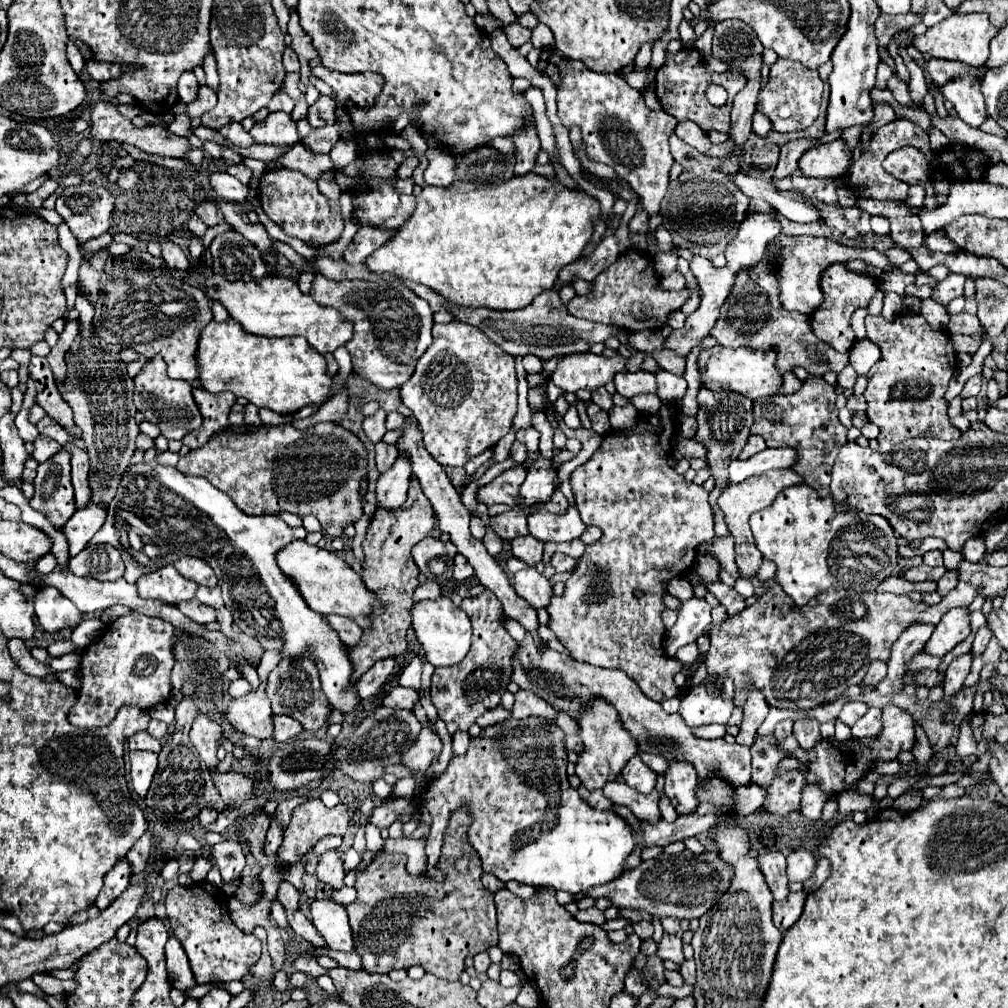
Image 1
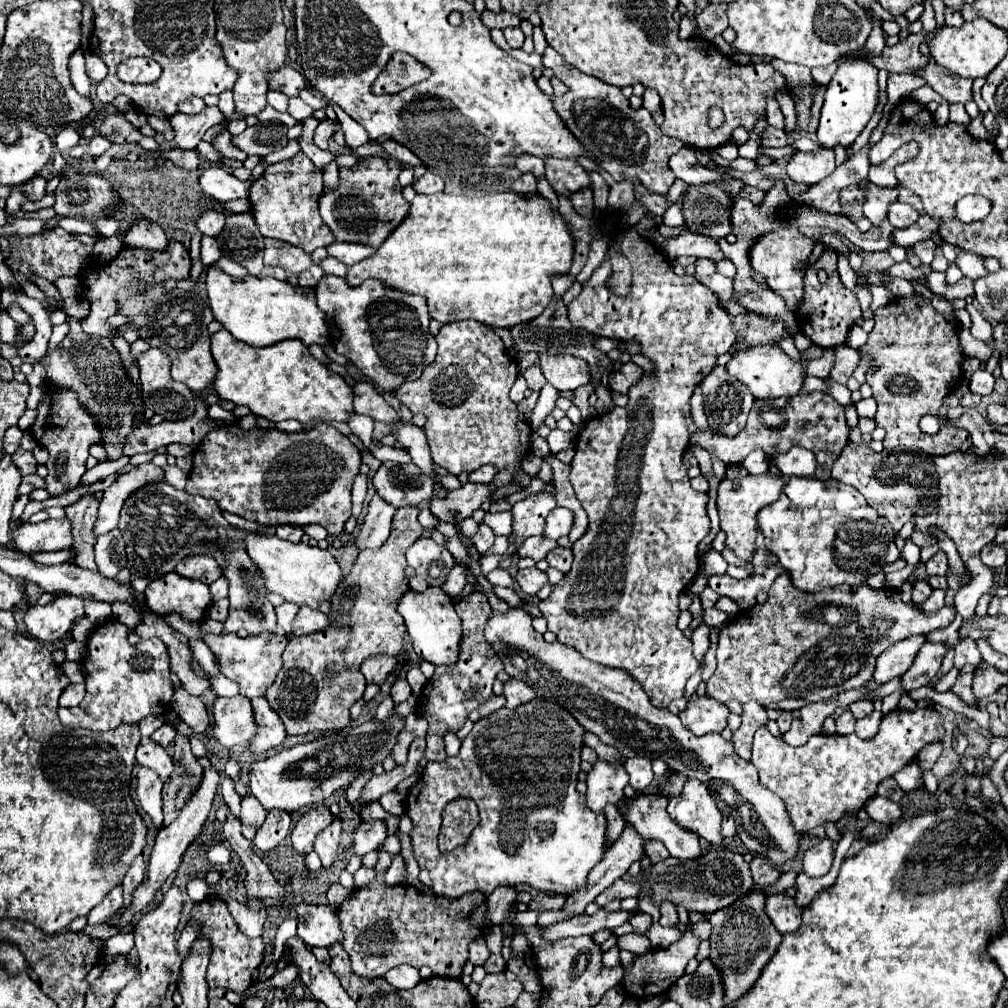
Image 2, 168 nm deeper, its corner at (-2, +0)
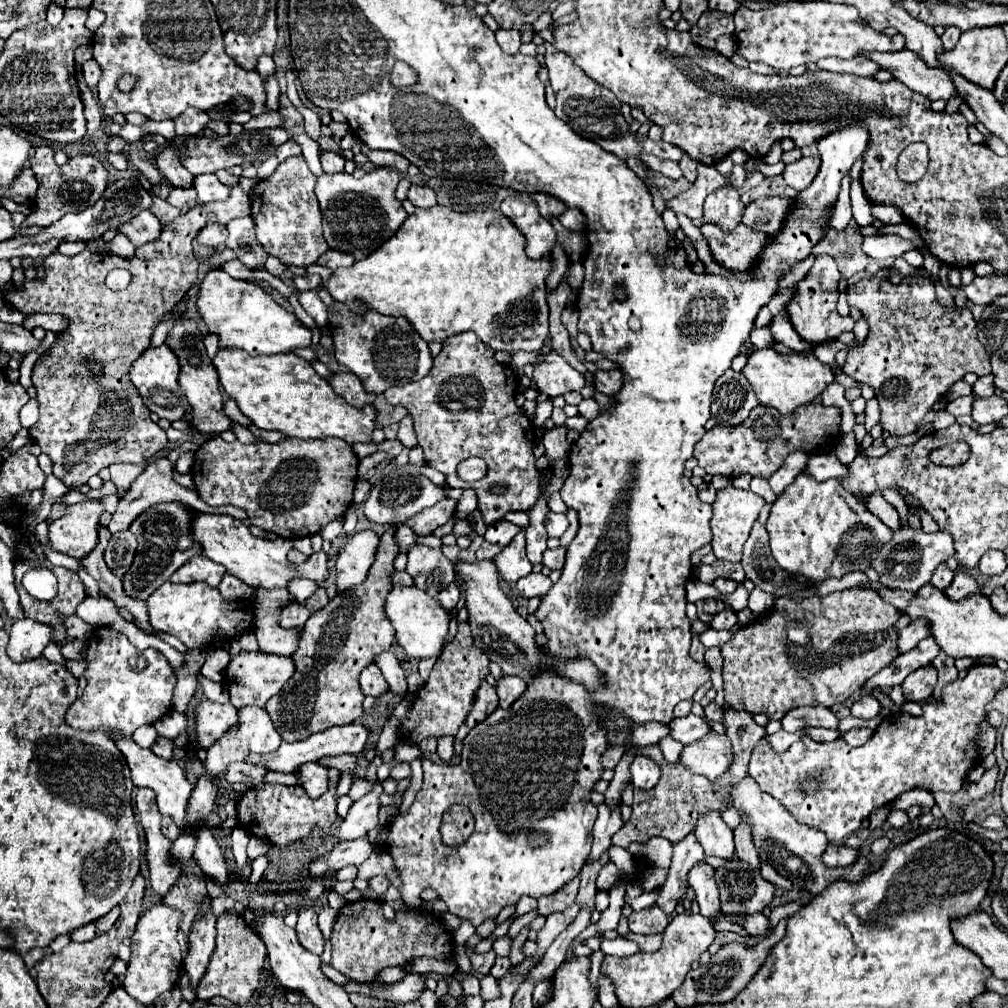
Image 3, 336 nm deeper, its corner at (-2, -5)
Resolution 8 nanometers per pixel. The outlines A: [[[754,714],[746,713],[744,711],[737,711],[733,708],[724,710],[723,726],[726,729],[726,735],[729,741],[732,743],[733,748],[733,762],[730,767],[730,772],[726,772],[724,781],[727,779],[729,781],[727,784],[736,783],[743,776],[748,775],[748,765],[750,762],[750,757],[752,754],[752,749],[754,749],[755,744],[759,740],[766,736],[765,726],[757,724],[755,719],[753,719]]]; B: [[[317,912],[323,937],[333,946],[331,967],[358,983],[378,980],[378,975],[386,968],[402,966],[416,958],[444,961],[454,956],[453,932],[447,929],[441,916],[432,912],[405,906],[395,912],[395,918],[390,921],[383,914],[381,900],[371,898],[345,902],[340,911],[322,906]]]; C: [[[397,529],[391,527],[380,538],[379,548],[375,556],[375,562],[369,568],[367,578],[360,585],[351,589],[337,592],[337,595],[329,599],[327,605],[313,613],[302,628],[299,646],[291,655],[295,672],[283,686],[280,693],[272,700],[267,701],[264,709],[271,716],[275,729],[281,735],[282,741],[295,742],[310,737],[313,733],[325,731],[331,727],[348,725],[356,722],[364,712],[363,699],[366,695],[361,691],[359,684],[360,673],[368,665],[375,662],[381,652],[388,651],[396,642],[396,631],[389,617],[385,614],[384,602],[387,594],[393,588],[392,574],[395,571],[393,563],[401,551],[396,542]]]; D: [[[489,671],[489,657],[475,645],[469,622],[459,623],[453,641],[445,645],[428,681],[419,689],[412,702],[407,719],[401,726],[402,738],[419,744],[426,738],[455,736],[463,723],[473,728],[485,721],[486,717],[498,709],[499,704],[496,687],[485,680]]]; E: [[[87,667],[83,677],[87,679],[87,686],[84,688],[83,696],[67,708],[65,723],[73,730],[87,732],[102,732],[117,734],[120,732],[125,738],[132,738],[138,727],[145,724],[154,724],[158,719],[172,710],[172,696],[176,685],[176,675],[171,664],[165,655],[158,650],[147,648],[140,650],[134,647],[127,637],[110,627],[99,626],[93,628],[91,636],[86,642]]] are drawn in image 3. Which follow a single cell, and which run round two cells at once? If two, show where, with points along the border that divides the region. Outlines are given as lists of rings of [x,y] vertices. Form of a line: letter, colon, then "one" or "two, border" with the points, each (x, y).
A: one
B: two, border (338, 911), (333, 923), (333, 933), (330, 939)
C: one
D: two, border (485, 681), (478, 687), (474, 695), (473, 704), (466, 715), (466, 722)
E: one

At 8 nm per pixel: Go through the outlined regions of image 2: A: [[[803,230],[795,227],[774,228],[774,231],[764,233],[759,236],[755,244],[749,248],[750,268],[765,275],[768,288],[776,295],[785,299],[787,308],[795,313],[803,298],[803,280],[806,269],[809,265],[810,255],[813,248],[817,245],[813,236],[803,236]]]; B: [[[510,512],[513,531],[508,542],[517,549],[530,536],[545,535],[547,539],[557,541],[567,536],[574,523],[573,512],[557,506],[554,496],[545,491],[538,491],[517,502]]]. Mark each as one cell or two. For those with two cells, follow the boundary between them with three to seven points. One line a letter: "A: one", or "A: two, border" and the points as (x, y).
A: one
B: two, border (556, 505), (545, 518), (543, 524), (544, 534)

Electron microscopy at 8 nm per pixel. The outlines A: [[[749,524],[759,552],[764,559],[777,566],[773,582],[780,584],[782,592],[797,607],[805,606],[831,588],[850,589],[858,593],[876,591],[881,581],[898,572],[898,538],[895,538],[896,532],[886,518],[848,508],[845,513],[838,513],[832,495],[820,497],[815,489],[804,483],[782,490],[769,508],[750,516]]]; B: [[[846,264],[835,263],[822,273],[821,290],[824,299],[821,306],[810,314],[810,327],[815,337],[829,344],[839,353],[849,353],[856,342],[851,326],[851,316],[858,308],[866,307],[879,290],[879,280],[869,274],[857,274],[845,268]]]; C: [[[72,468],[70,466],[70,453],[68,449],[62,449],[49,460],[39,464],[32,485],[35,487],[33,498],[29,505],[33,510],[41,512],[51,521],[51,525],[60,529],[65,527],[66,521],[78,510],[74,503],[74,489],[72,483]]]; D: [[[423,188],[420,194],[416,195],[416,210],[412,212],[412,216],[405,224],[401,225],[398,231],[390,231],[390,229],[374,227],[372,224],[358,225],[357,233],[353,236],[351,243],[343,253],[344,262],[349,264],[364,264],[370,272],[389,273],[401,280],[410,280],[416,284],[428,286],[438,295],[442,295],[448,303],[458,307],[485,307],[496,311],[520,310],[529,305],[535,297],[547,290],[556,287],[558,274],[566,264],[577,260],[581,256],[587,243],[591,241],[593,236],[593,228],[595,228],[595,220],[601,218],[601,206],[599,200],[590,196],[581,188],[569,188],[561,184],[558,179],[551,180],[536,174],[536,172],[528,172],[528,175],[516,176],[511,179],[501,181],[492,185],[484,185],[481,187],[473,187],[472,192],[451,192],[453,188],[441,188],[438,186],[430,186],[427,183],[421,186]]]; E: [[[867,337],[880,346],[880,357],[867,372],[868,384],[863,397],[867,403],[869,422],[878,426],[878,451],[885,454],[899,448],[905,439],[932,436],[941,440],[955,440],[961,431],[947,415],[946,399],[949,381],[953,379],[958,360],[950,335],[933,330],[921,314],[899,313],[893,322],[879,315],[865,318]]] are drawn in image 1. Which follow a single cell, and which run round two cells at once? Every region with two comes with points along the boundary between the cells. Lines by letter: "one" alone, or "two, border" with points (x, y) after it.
A: one
B: one
C: one
D: two, border (396, 231), (380, 246), (366, 262)
E: one

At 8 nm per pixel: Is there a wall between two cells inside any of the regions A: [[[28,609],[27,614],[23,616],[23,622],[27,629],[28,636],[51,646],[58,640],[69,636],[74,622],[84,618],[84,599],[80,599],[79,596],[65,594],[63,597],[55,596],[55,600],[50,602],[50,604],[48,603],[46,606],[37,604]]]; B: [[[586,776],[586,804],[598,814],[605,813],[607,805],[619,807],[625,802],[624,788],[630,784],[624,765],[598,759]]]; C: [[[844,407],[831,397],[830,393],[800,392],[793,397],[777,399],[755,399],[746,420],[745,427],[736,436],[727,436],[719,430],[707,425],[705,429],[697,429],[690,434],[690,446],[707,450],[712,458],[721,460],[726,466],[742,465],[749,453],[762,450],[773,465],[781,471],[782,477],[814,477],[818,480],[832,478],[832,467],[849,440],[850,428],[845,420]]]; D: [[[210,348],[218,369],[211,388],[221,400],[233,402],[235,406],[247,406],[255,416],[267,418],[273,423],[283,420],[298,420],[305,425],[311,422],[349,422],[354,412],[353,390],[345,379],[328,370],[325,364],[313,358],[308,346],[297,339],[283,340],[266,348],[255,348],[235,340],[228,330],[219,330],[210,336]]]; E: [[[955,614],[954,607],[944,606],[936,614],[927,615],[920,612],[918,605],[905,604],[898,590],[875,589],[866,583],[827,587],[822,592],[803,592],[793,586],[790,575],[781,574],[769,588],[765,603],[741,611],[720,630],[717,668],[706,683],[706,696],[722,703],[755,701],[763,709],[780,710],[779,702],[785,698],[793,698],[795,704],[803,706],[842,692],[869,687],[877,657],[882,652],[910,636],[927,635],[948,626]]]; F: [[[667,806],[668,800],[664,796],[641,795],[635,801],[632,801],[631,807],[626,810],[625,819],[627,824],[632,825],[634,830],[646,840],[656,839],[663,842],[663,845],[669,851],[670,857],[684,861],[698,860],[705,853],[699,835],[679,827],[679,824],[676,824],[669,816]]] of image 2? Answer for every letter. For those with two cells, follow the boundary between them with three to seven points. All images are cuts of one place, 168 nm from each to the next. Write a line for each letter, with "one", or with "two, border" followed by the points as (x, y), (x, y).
A: one
B: one
C: two, border (769, 459), (780, 452), (785, 452), (793, 445), (801, 445), (814, 454), (814, 476)
D: one
E: one
F: one

